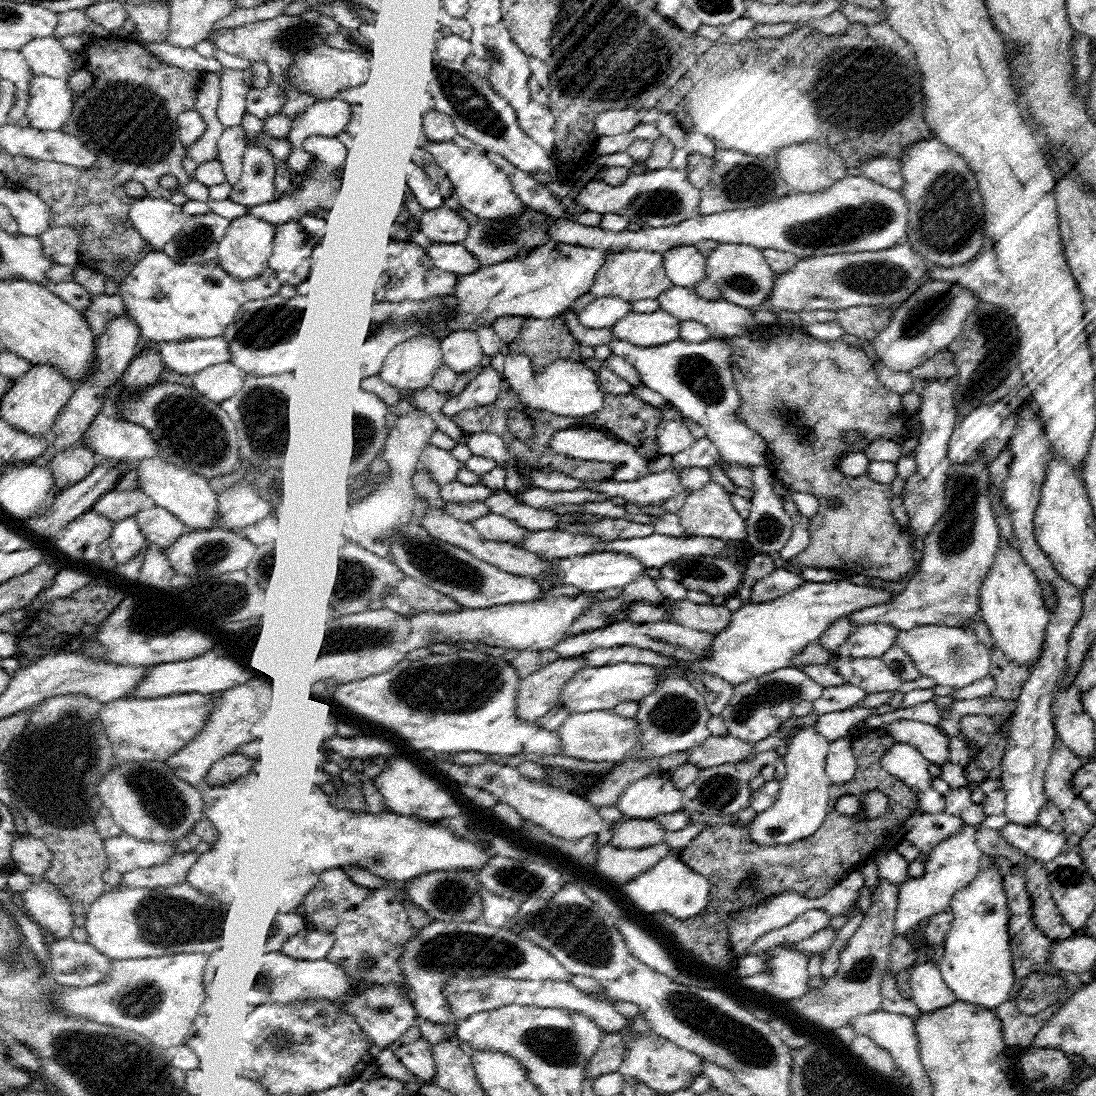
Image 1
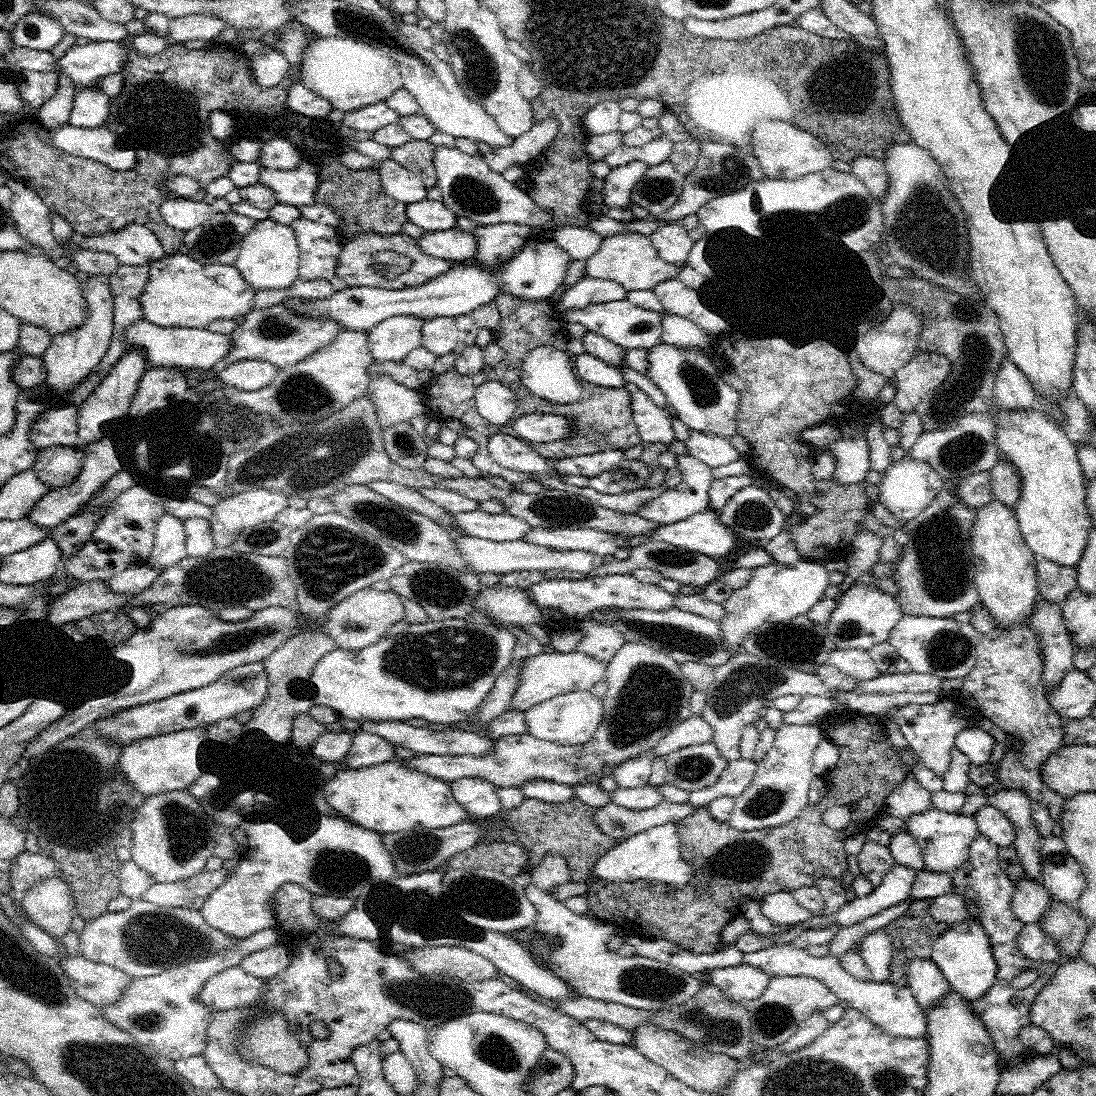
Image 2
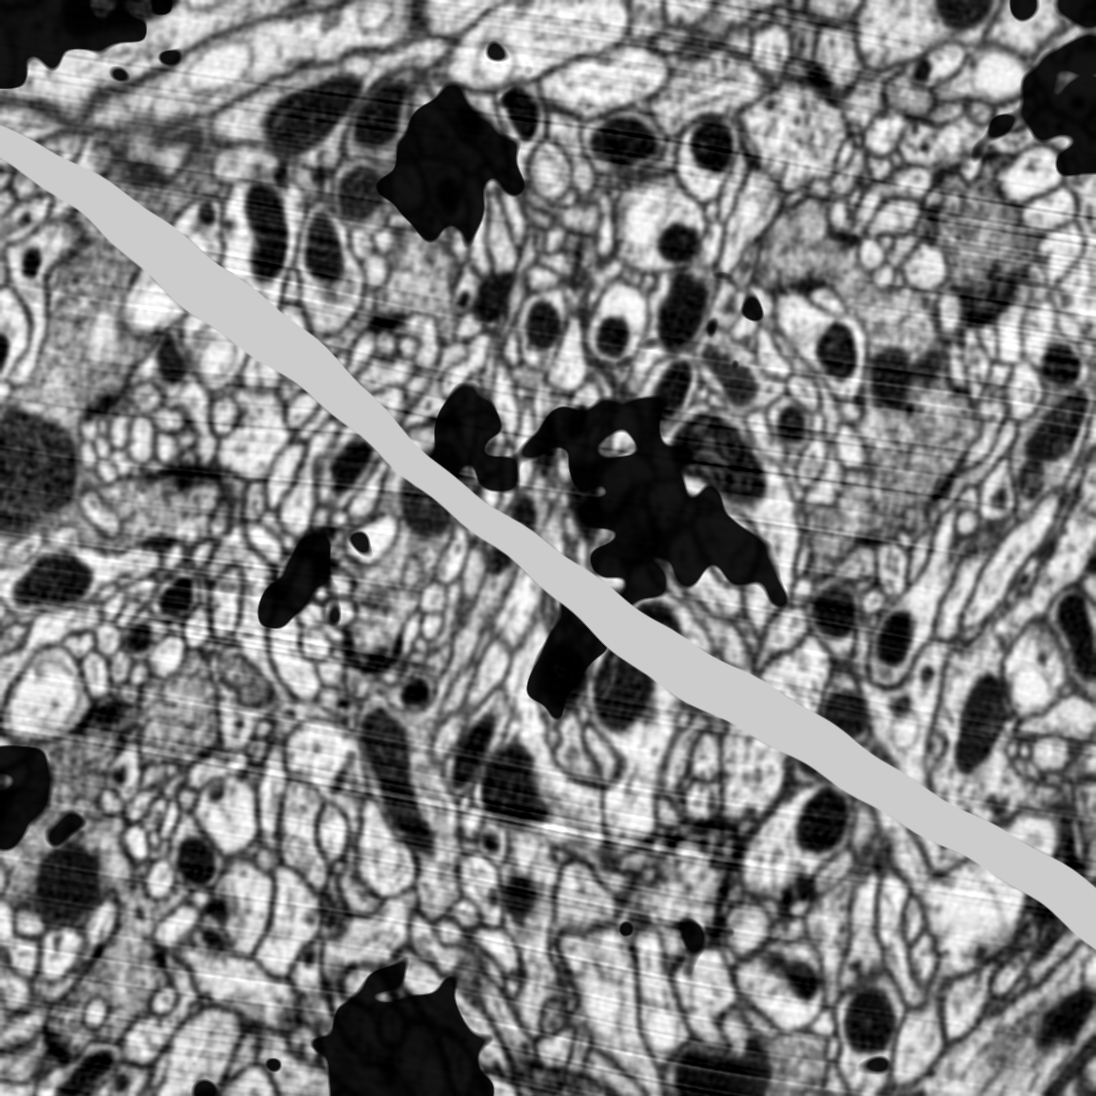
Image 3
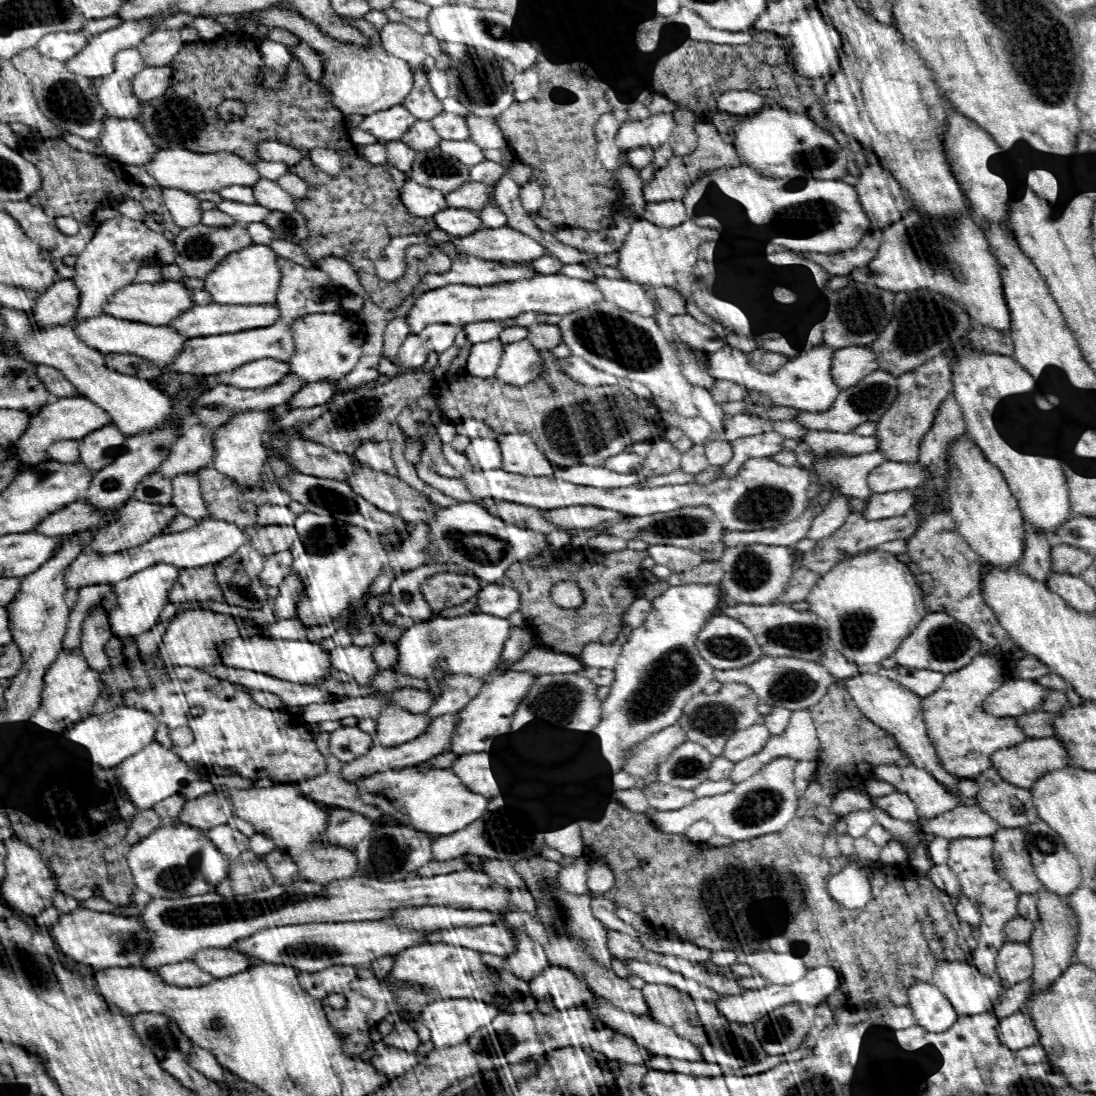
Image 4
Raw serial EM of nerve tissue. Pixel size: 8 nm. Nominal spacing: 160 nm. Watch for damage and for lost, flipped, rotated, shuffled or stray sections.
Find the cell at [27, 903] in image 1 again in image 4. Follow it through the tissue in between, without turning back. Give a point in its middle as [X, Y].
[28, 885]

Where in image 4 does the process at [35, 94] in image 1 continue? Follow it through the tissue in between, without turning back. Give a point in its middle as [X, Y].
[124, 141]

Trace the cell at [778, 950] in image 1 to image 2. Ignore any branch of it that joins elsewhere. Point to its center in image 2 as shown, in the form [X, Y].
[893, 1008]

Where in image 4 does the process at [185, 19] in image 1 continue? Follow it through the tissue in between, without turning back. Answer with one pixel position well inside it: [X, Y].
[160, 50]

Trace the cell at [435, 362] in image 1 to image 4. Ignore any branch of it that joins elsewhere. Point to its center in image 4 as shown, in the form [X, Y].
[458, 305]

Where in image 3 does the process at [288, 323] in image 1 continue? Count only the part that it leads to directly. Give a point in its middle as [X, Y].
[302, 805]

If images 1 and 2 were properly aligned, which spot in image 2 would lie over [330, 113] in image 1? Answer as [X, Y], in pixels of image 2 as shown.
[361, 111]

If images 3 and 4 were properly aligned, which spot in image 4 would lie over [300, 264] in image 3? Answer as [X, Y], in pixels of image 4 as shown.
[782, 257]

